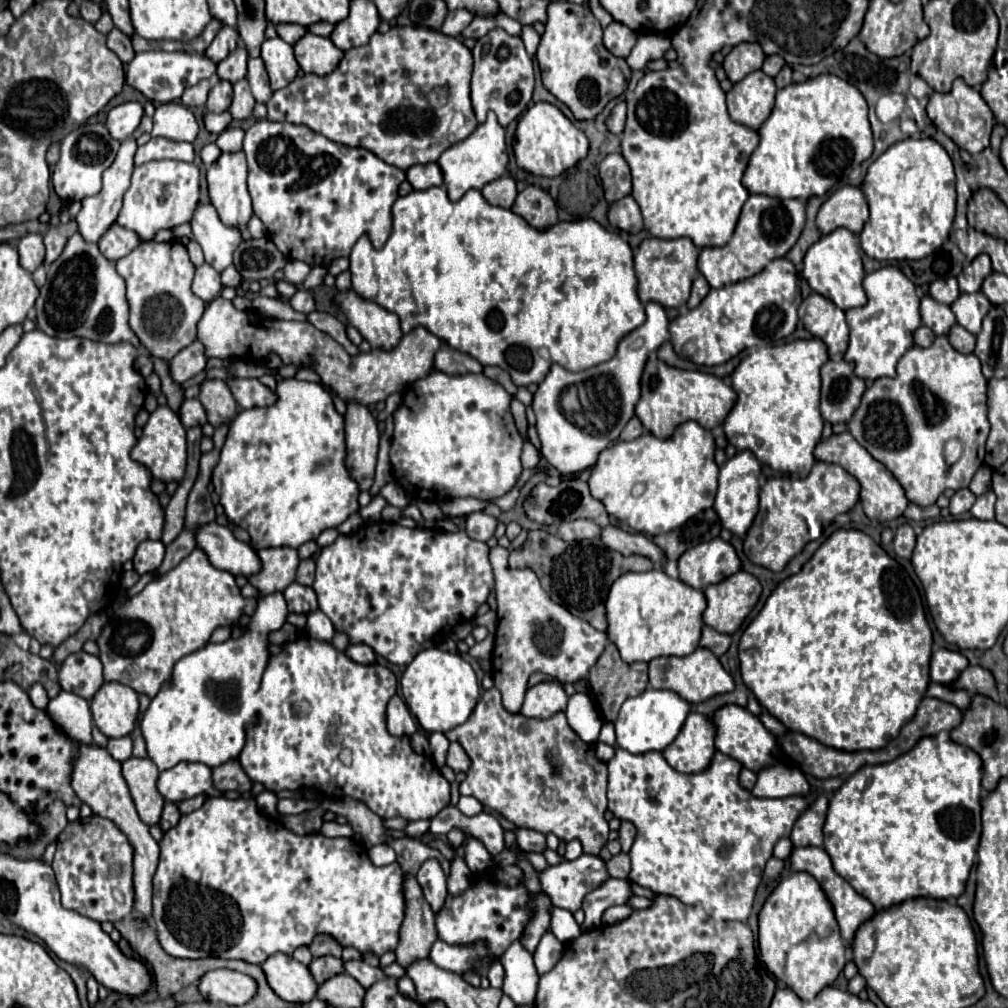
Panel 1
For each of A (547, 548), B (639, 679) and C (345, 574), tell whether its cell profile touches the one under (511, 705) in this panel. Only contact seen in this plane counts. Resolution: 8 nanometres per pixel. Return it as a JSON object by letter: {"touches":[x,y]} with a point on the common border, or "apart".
{"A":{"touches":[551,598]},"B":{"touches":[597,659]},"C":{"touches":[491,568]}}

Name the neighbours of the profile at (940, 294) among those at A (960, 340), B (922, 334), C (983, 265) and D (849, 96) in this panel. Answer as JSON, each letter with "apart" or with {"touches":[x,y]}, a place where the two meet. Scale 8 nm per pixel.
{"A":"apart","B":"apart","C":{"touches":[958,284]},"D":"apart"}

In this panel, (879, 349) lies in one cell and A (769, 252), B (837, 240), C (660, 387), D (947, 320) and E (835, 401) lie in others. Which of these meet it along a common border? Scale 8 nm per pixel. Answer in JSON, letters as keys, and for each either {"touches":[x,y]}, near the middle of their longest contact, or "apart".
{"A":"apart","B":{"touches":[865,294]},"C":"apart","D":{"touches":[919,311]},"E":{"touches":[853,369]}}

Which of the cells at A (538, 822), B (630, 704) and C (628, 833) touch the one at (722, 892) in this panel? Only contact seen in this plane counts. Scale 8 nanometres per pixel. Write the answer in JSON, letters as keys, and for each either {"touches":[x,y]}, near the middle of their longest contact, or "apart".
{"A":{"touches":[606,785]},"B":{"touches":[638,754]},"C":{"touches":[635,833]}}

